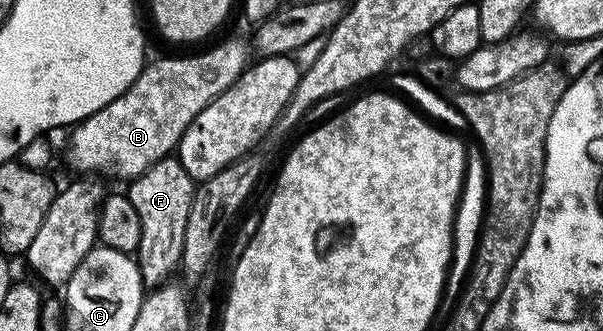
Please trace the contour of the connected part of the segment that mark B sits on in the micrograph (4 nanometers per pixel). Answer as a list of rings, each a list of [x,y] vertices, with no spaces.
[[[222,41],[215,49],[206,49],[203,53],[194,53],[191,57],[162,57],[159,61],[151,60],[149,64],[143,68],[141,75],[128,86],[122,94],[116,99],[112,99],[112,103],[108,103],[104,107],[100,107],[100,111],[96,111],[90,117],[85,117],[83,121],[73,126],[70,137],[70,165],[74,169],[79,169],[82,175],[102,175],[98,173],[111,173],[114,177],[126,177],[125,179],[133,179],[139,177],[144,171],[148,171],[148,167],[152,167],[152,163],[156,163],[160,159],[171,156],[177,150],[180,139],[184,135],[186,128],[192,123],[192,119],[196,119],[196,115],[200,115],[200,111],[204,111],[206,104],[212,99],[224,92],[228,87],[232,87],[232,83],[236,83],[236,79],[240,79],[240,75],[248,67],[248,62],[252,57],[252,49],[249,44],[246,45],[242,41]]]

